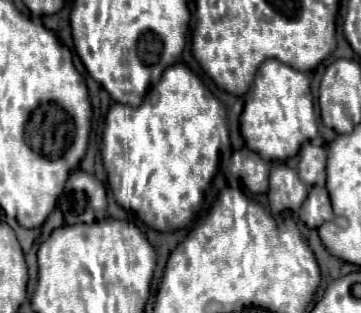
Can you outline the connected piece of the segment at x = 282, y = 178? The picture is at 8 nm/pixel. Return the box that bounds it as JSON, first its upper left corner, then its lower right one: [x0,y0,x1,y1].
[268,164,308,214]

